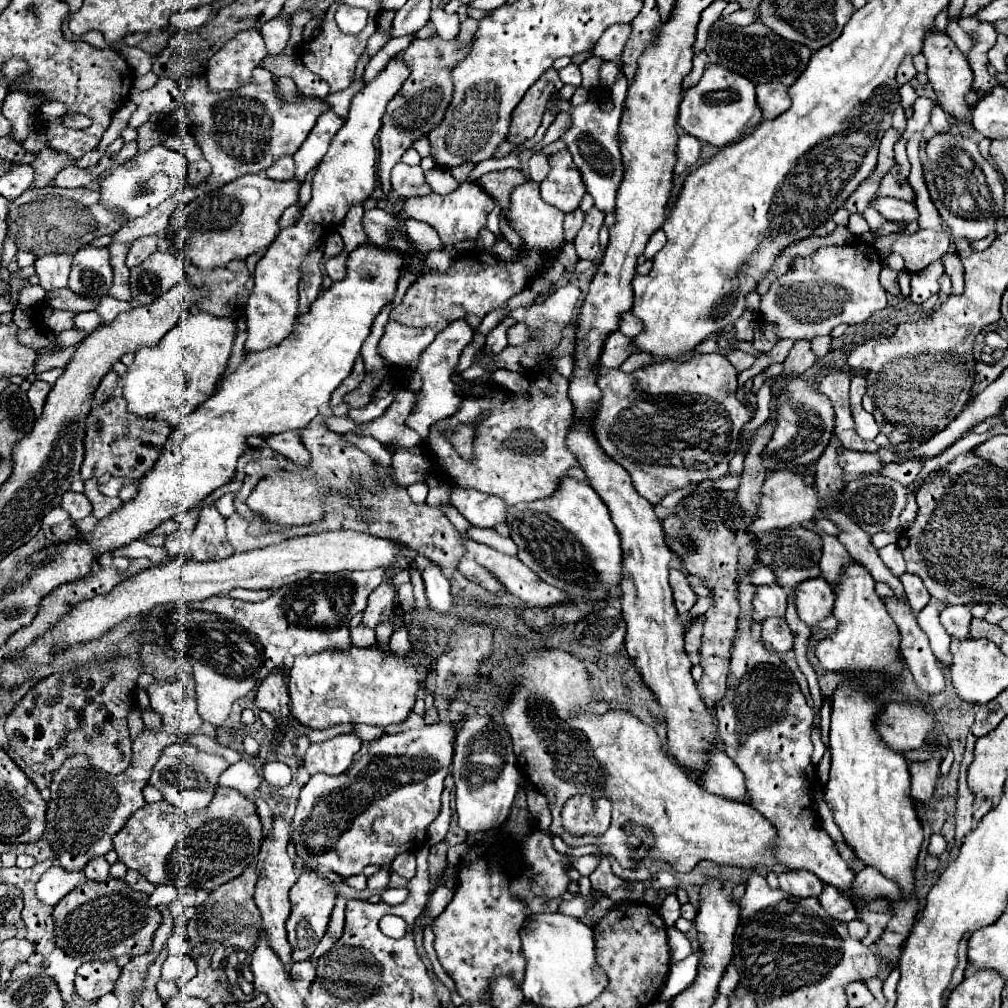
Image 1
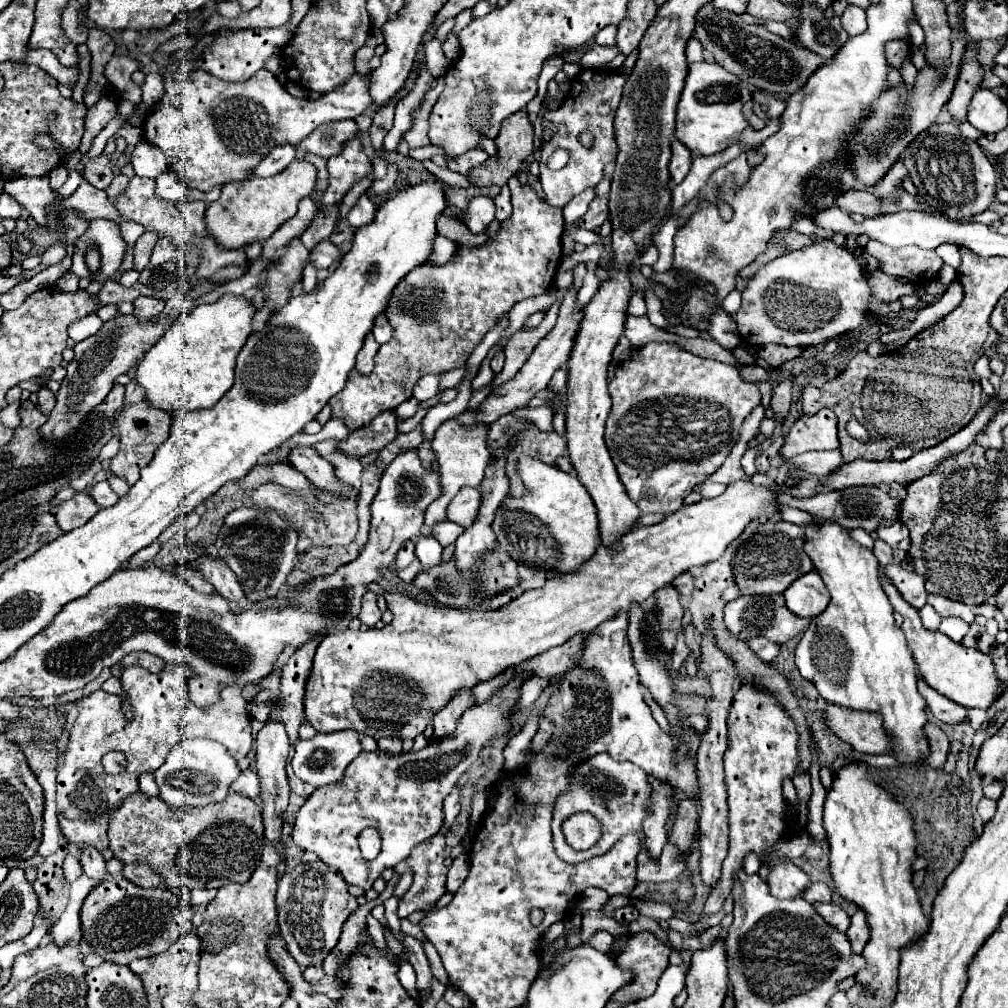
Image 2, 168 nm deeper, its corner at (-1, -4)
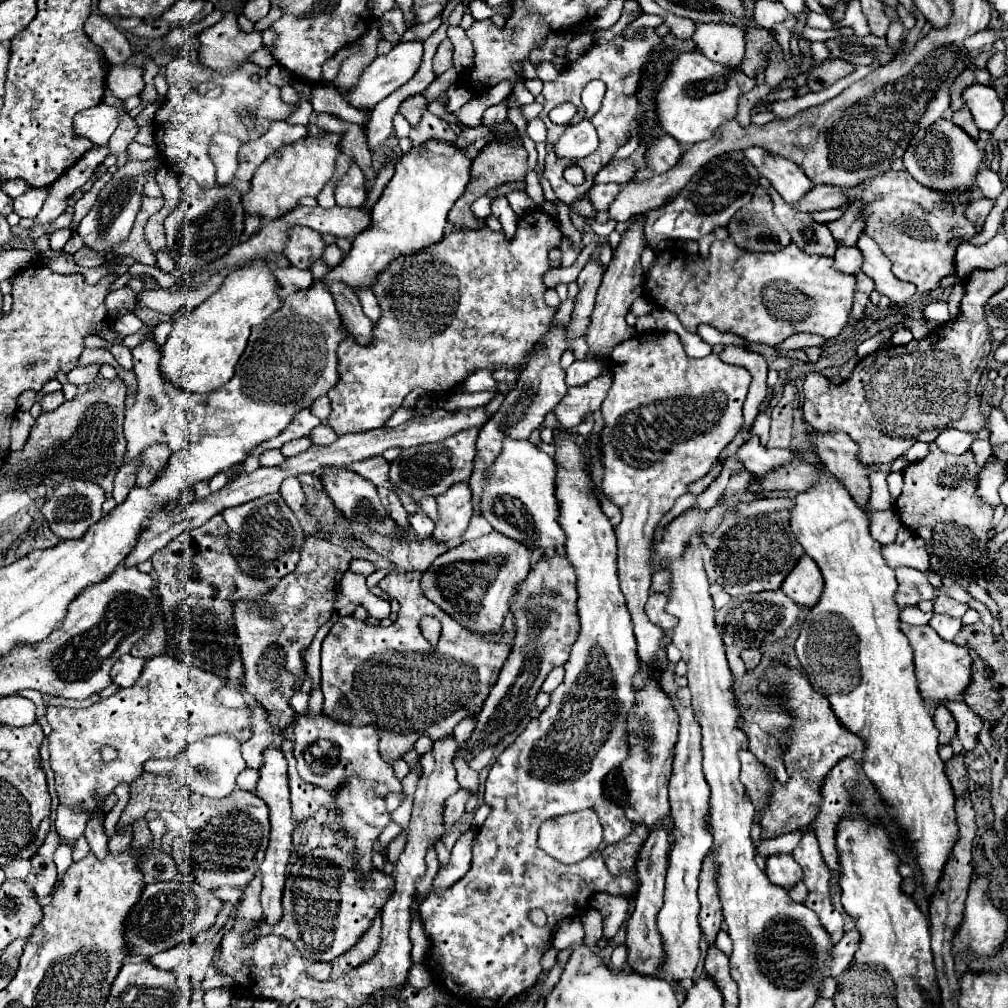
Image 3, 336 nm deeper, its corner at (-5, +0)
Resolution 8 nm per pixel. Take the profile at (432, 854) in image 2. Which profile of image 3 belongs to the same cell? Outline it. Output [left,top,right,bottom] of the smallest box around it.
[444,788,472,832]

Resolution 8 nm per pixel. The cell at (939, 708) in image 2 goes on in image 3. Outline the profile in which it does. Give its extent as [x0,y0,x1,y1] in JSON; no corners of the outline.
[944,702,982,752]

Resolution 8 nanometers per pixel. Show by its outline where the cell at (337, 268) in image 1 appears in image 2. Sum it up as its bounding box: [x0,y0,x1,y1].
[310,240,344,268]

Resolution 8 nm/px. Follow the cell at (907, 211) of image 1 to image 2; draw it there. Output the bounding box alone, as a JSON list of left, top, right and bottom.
[838,190,882,218]

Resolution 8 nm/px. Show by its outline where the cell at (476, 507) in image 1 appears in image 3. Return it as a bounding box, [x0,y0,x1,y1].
[434,484,472,546]

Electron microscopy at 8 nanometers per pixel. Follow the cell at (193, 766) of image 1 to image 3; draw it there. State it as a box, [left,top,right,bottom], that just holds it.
[174,734,246,798]

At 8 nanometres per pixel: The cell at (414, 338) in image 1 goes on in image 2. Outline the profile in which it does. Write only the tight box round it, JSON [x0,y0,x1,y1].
[372,314,392,344]

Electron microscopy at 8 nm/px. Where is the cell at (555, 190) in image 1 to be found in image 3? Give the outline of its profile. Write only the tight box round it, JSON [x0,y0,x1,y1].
[538,28,662,204]

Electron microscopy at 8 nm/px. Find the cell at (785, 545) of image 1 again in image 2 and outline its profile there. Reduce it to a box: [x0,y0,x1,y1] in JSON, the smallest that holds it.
[732,522,814,594]

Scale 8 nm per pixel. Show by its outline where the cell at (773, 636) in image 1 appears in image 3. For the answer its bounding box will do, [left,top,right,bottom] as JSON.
[740,650,762,672]

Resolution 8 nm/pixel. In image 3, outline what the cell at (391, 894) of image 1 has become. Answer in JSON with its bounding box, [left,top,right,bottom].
[407,963,434,990]

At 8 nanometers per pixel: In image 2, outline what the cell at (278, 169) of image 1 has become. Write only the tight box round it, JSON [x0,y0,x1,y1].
[256,146,294,176]

